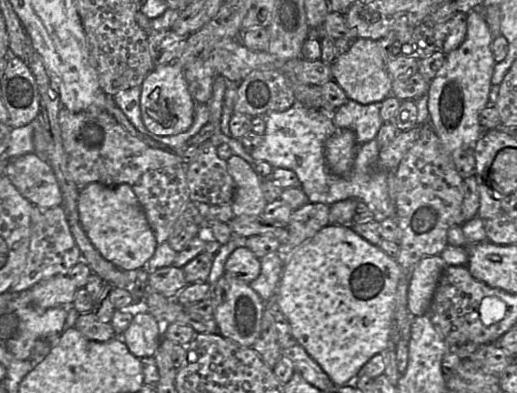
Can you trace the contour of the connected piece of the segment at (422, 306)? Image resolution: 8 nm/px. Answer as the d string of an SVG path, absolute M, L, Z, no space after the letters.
M439 254L422 258L414 267L407 298L407 308L412 316L421 316L427 312L446 266Z

